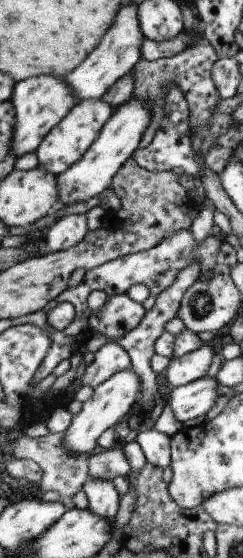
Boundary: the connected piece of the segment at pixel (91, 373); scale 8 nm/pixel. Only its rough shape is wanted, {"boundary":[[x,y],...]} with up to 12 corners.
{"boundary":[[116,342],[95,353],[80,377],[93,389],[131,368],[129,353]]}

